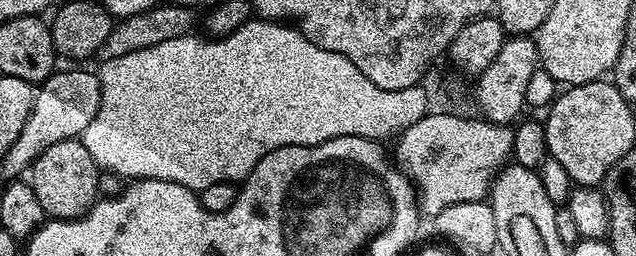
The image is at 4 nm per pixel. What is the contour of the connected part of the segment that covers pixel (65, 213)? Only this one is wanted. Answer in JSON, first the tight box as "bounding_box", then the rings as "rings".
{"bounding_box":[28,138,100,219],"rings":[[[78,138],[60,140],[60,144],[52,144],[34,161],[28,171],[30,187],[36,192],[36,200],[40,200],[40,208],[44,208],[47,219],[81,218],[89,212],[91,206],[99,201],[98,174],[100,168],[96,160],[92,160],[92,152],[84,148]]]}

